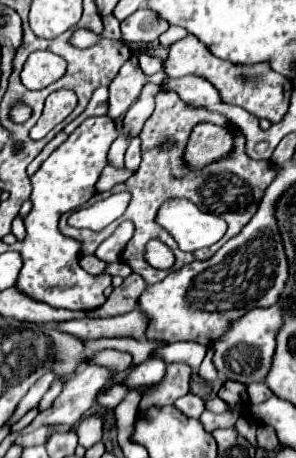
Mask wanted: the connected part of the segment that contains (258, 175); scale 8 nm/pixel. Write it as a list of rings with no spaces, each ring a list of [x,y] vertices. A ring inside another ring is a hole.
[[[160,91],[155,96],[154,113],[148,117],[148,121],[144,123],[144,129],[140,133],[144,169],[138,169],[126,183],[117,184],[110,191],[95,193],[96,201],[99,201],[116,193],[116,191],[130,191],[130,195],[132,195],[130,205],[128,205],[126,213],[118,219],[118,221],[130,219],[130,221],[136,223],[136,233],[134,233],[132,241],[128,243],[128,247],[124,249],[124,263],[128,263],[134,269],[134,273],[138,273],[148,285],[160,283],[170,271],[176,271],[182,265],[188,265],[196,259],[210,259],[230,237],[240,233],[240,229],[252,219],[252,215],[256,213],[256,209],[260,205],[260,199],[262,199],[266,187],[276,177],[276,171],[272,171],[270,161],[262,161],[262,159],[256,161],[256,159],[250,159],[246,155],[246,139],[236,129],[234,129],[234,151],[226,159],[222,159],[218,163],[212,163],[212,165],[208,165],[206,169],[200,169],[200,171],[190,171],[188,167],[184,167],[182,153],[184,153],[184,147],[186,147],[188,135],[190,135],[192,127],[202,123],[202,121],[220,123],[220,115],[214,113],[214,111],[200,111],[196,107],[186,105],[184,101],[180,101],[180,97],[174,91]],[[176,197],[184,197],[184,199],[192,201],[194,205],[198,205],[200,209],[220,215],[228,223],[226,235],[210,248],[196,251],[196,253],[182,253],[178,249],[176,241],[172,239],[172,235],[168,235],[166,231],[162,231],[156,225],[156,211],[160,209],[160,205],[164,201],[176,199]],[[152,237],[158,237],[162,243],[166,243],[172,249],[176,261],[170,269],[154,269],[144,259],[146,243]]]

